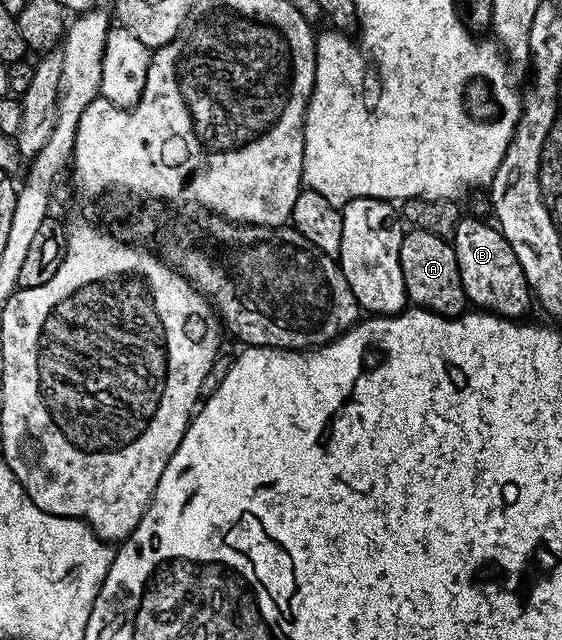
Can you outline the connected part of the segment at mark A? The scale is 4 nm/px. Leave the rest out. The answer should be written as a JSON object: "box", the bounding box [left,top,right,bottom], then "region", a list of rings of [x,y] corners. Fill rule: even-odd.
{"box":[400,229,470,318],"region":[[[409,229],[402,240],[400,267],[404,291],[413,307],[440,314],[443,318],[459,318],[469,309],[470,303],[462,288],[462,276],[458,272],[458,256],[455,245],[434,232]]]}

